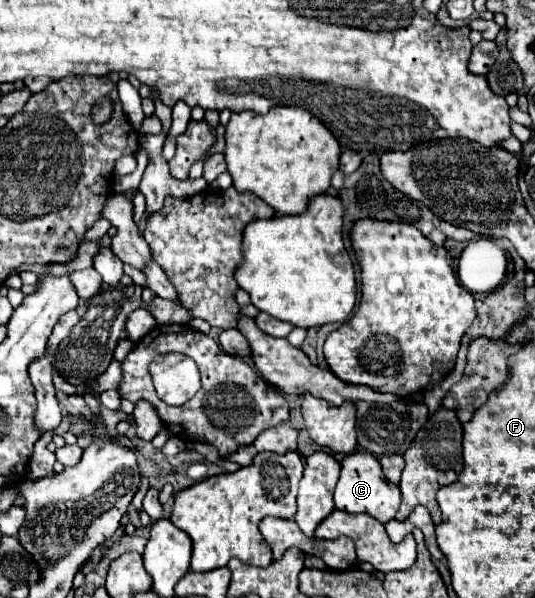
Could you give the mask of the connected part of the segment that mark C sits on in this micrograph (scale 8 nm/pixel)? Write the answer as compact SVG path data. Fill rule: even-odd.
M360 450L360 452L348 454L342 460L342 472L340 472L340 480L336 484L336 492L334 492L334 504L338 510L366 512L366 514L374 516L376 520L380 520L382 524L386 524L386 522L394 520L394 514L400 508L400 502L402 502L400 488L386 482L380 462L372 454L366 454L366 450Z

